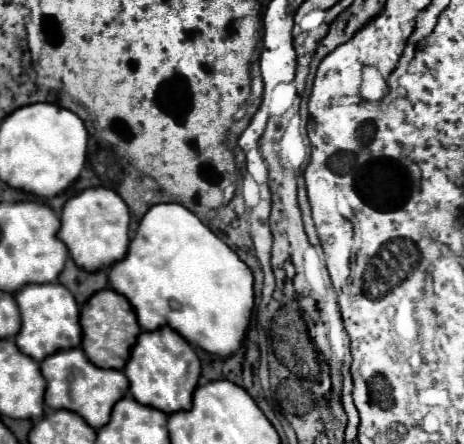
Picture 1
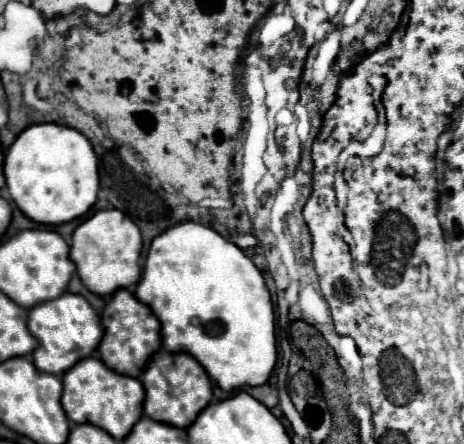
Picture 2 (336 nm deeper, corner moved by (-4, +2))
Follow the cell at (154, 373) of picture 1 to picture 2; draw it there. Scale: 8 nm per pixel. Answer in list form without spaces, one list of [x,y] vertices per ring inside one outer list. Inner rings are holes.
[[[157,352],[147,364],[141,376],[145,388],[143,414],[155,418],[157,422],[167,422],[169,426],[187,428],[197,418],[197,414],[211,402],[211,380],[203,366],[191,358],[187,352]]]

